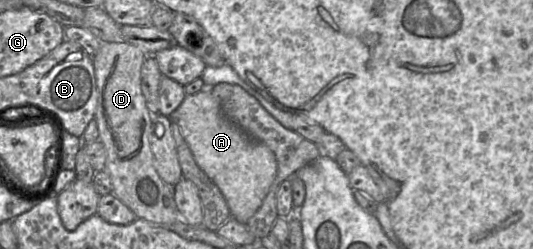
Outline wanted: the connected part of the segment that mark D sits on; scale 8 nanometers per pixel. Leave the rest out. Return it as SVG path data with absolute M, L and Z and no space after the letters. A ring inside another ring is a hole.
M126 41L102 43L93 58L97 85L96 120L99 140L105 146L107 159L105 171L112 183L112 193L136 216L160 226L169 226L180 218L174 199L174 186L164 182L153 165L150 147L152 113L147 108L141 88L141 67L148 54Z

